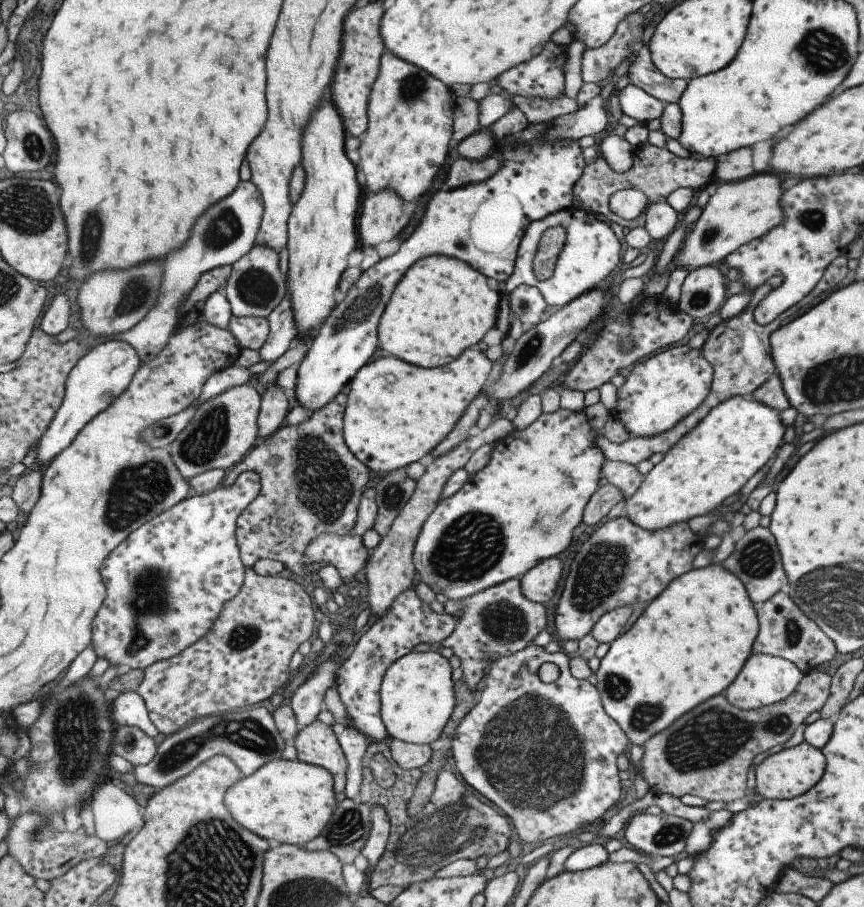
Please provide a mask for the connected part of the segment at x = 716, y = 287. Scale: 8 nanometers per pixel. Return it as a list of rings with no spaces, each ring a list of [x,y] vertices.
[[[715,265],[697,267],[685,276],[675,306],[692,319],[710,316],[728,296],[726,282]]]

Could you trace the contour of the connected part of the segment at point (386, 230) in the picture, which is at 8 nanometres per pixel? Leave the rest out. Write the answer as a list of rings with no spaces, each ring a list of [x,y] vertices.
[[[386,188],[382,191],[369,192],[363,201],[363,214],[359,219],[359,234],[362,247],[377,246],[379,242],[389,242],[401,234],[401,230],[406,226],[412,216],[405,217],[403,214],[404,198],[395,192],[395,189]]]

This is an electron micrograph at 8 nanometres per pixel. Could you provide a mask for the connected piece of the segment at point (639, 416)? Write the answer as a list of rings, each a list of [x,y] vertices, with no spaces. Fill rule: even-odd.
[[[685,344],[667,347],[631,369],[624,384],[616,389],[616,403],[613,408],[616,411],[613,416],[635,437],[648,437],[666,431],[703,402],[710,389],[712,372],[711,364],[703,358],[700,349],[689,348]]]

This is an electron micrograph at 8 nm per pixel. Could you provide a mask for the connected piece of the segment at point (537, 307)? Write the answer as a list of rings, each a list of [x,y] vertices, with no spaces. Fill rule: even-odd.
[[[522,284],[510,293],[510,305],[513,315],[519,318],[523,330],[527,331],[541,323],[548,304],[539,288]]]

